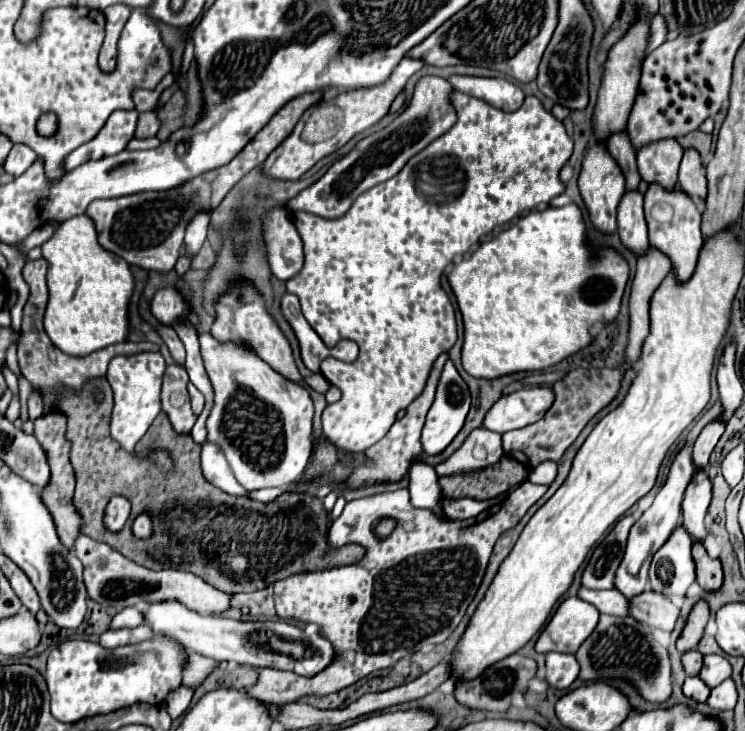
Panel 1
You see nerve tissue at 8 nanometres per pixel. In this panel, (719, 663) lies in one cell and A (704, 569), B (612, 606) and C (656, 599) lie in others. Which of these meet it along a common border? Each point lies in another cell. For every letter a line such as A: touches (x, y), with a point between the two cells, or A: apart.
A: apart
B: apart
C: apart

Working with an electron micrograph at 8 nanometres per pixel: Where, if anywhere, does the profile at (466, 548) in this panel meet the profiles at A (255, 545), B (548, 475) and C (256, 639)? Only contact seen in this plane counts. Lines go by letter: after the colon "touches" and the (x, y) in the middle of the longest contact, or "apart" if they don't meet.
A: touches (331, 566)
B: touches (536, 483)
C: touches (302, 675)

